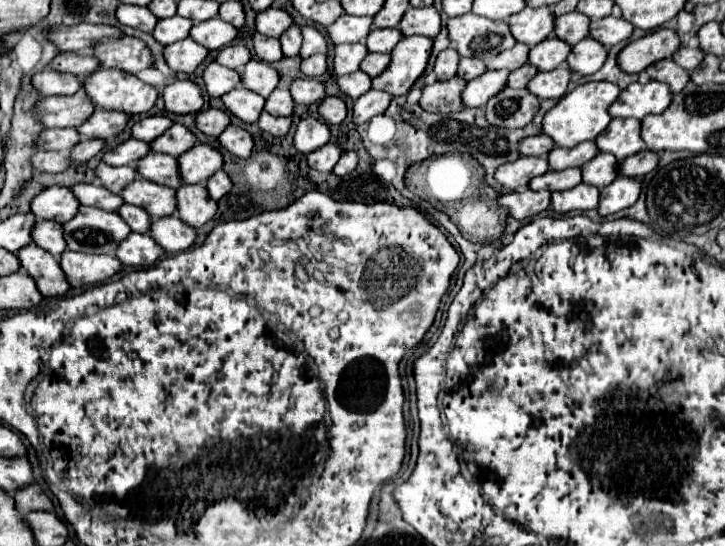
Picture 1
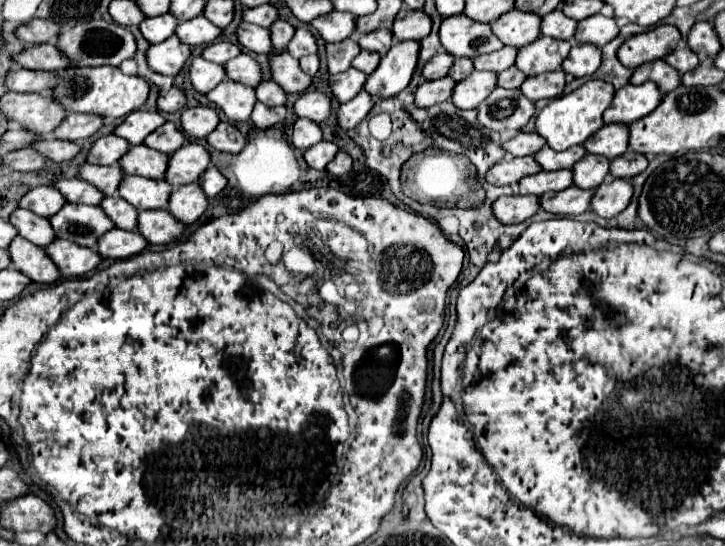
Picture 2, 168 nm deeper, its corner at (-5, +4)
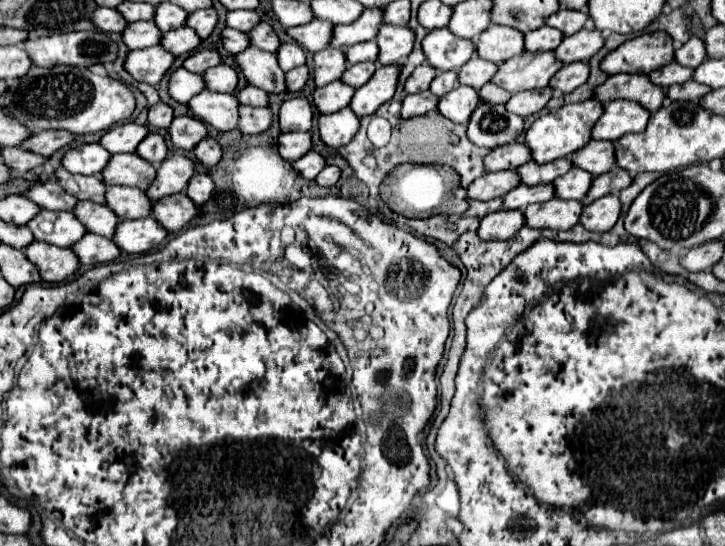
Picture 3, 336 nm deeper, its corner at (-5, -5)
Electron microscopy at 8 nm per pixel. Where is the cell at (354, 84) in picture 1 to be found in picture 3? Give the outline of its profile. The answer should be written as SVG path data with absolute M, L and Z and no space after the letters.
M336 80L328 86L322 86L322 88L316 88L314 92L314 104L316 108L320 110L320 114L332 114L332 112L338 112L342 108L346 108L354 96L354 88Z

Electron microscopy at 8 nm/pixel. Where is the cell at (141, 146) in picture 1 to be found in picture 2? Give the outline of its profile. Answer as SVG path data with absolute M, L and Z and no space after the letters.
M106 135L92 143L86 163L116 165L118 159L124 155L124 151L128 151L128 143L124 143L124 139L120 139L116 135Z

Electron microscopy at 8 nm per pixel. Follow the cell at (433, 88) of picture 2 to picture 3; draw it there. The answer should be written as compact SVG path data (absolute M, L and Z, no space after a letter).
M430 90L418 92L418 94L408 94L402 102L402 118L414 118L414 116L424 116L426 112L434 110L436 104L440 102L438 96L432 96Z

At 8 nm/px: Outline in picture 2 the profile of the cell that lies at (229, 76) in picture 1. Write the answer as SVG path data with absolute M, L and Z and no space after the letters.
M196 57L192 63L190 63L190 81L192 81L192 87L198 91L198 93L208 93L212 87L216 87L222 79L224 79L224 69L222 65L216 65L216 63L208 63L206 59L200 59Z

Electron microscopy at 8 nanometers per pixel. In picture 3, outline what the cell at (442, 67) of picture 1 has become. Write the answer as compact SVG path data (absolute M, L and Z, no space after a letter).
M422 64L422 66L418 66L418 68L412 72L412 76L406 80L404 90L410 92L410 94L428 90L432 78L436 78L436 68L432 68L430 64Z

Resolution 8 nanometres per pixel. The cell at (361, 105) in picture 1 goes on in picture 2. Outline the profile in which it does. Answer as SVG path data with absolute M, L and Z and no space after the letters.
M360 91L354 99L350 99L348 103L338 107L338 111L336 111L338 127L344 131L354 129L372 111L372 107L374 107L372 97L366 91Z

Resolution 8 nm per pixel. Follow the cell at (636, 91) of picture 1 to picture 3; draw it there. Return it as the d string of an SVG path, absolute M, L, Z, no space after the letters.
M612 100L592 128L592 138L616 142L628 132L642 132L648 118L650 112L646 108L640 108L640 104L632 104L630 100Z

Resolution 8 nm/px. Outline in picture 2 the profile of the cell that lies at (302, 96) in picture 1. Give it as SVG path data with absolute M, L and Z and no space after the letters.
M286 51L274 53L270 57L270 73L272 81L276 81L286 93L304 93L312 81L310 75L304 75L304 71L300 71L298 61L292 59L292 55Z

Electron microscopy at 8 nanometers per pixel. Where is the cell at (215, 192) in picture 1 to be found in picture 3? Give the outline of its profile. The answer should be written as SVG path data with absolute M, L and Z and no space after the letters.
M196 174L188 182L188 196L196 206L204 206L204 202L210 200L212 192L214 192L214 182L208 174Z

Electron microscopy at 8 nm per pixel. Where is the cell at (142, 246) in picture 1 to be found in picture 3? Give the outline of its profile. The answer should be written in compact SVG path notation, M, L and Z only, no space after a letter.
M96 234L84 236L78 244L72 246L72 250L78 254L80 262L86 266L114 262L122 254L120 248L112 240L108 240L104 236L96 236Z

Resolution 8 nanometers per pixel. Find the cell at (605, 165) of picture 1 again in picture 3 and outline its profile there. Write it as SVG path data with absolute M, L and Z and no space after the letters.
M572 168L564 176L554 180L556 186L556 198L562 200L582 200L588 194L588 188L592 186L594 176L590 172L584 172L580 168Z

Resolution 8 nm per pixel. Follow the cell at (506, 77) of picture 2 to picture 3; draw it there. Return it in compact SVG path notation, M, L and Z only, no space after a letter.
M488 82L484 88L480 88L480 98L490 104L506 102L510 96L512 96L510 92L504 92L504 88L500 88L498 84L492 84L492 82Z

